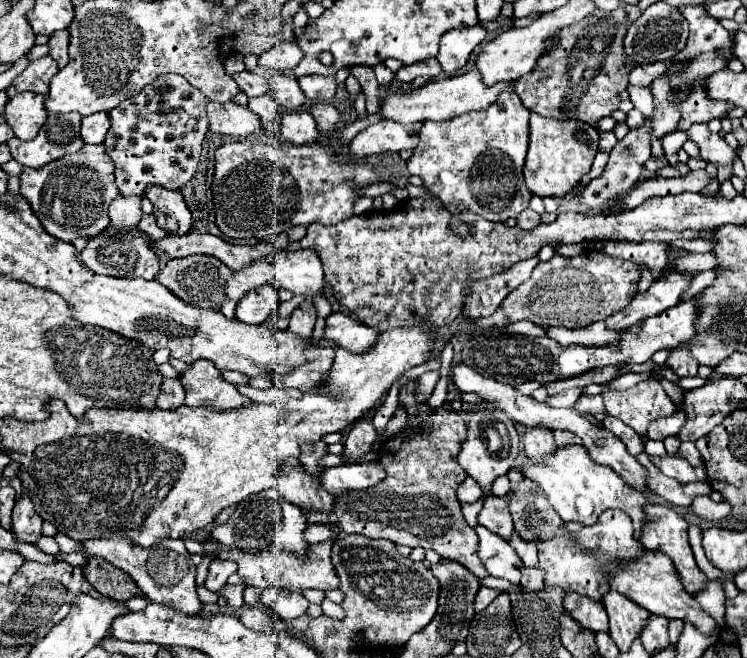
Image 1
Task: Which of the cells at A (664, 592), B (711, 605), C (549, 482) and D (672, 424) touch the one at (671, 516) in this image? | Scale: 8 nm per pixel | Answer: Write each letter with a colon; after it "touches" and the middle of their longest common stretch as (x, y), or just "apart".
A: touches (674, 567)
B: touches (703, 589)
C: touches (645, 523)
D: apart

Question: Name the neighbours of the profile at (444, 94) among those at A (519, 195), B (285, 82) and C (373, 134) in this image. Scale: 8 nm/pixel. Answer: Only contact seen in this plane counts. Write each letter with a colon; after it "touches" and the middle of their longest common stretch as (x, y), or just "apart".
A: touches (477, 111)
B: apart
C: touches (400, 122)

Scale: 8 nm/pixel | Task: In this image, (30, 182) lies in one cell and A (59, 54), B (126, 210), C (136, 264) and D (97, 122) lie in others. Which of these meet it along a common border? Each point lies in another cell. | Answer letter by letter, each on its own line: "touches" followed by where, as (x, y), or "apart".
A: apart
B: touches (107, 209)
C: touches (99, 233)
D: touches (93, 143)

